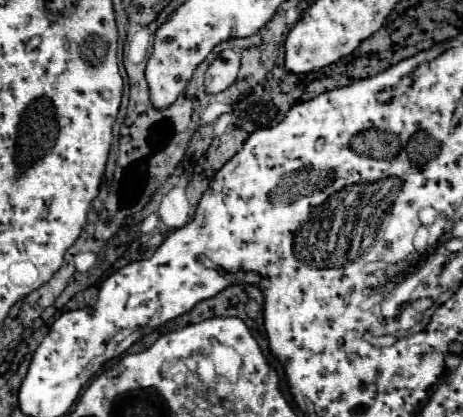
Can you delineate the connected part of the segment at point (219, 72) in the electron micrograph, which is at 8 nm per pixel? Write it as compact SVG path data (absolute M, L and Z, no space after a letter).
M223 50L205 74L207 94L227 90L237 80L237 72L239 72L239 56L233 50Z

